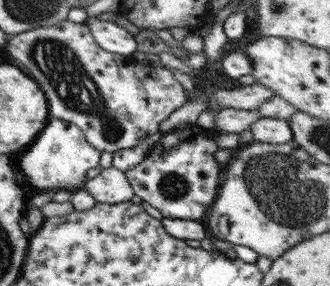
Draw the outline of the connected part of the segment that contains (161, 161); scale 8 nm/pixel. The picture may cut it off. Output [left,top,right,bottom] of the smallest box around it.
[124,124,221,221]

